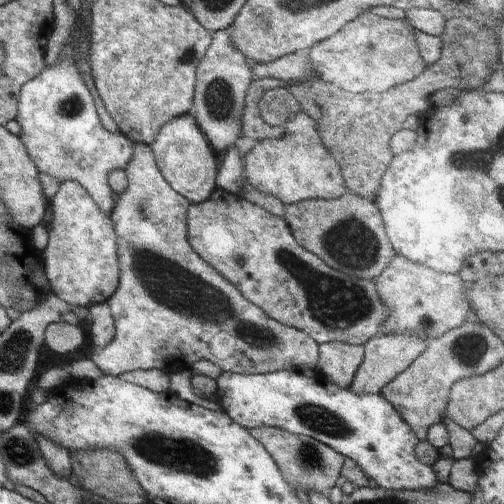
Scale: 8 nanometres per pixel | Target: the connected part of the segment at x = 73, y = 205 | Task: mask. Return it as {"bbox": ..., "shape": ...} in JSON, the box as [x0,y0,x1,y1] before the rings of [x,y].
{"bbox":[31,174,120,305],"shape":[[[40,174],[38,177],[44,196],[52,204],[52,222],[48,226],[49,239],[46,248],[41,252],[41,263],[32,263],[31,274],[33,284],[46,296],[51,292],[60,300],[68,303],[95,305],[107,302],[116,292],[120,280],[120,265],[118,250],[118,235],[116,234],[111,216],[100,210],[100,207],[92,200],[88,191],[76,181],[64,181],[59,183],[51,176]]]}

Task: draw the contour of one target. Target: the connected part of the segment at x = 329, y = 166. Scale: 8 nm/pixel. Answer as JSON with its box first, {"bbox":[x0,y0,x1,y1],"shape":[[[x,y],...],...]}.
{"bbox":[244,111,348,204],"shape":[[[302,111],[291,114],[281,126],[283,135],[262,139],[244,156],[245,178],[260,192],[275,196],[283,204],[295,203],[306,199],[335,199],[348,191],[340,166],[324,148],[318,136],[316,122]]]}

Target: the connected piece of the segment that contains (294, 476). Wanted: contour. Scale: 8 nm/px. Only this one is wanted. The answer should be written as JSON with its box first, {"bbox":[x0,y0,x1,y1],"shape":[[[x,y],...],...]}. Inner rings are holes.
{"bbox":[248,427,345,498],"shape":[[[258,427],[257,429],[248,430],[271,454],[284,480],[287,480],[293,491],[299,493],[303,498],[312,489],[321,493],[326,492],[336,486],[337,481],[342,477],[341,468],[345,456],[336,452],[331,446],[326,446],[323,442],[307,436],[293,435],[274,427]]]}

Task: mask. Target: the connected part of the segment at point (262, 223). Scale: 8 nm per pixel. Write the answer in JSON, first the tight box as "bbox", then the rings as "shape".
{"bbox":[186,186,387,345],"shape":[[[216,186],[212,196],[204,202],[188,205],[186,222],[189,245],[202,260],[211,264],[252,304],[272,319],[306,332],[319,345],[332,341],[363,345],[379,334],[380,325],[387,319],[387,306],[379,297],[372,281],[350,278],[342,272],[332,270],[318,255],[296,243],[284,219],[253,202]]]}

